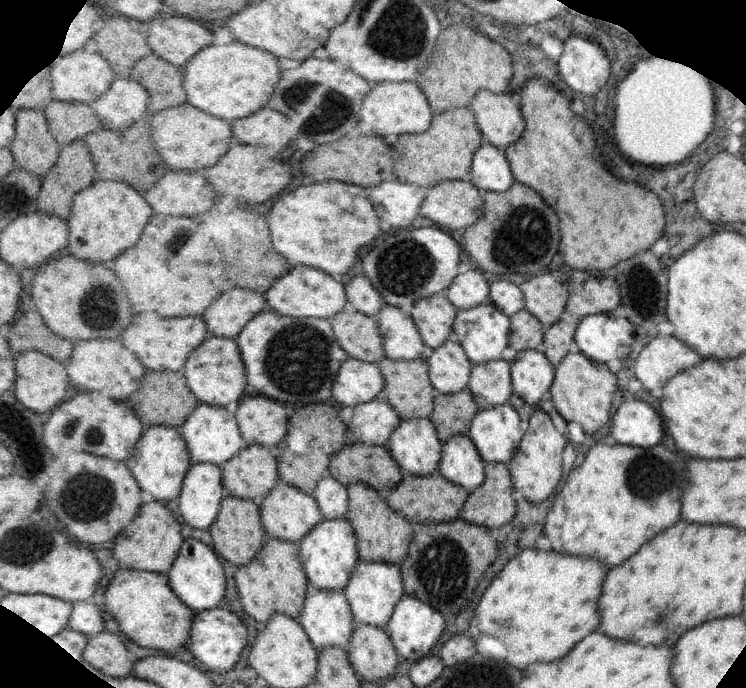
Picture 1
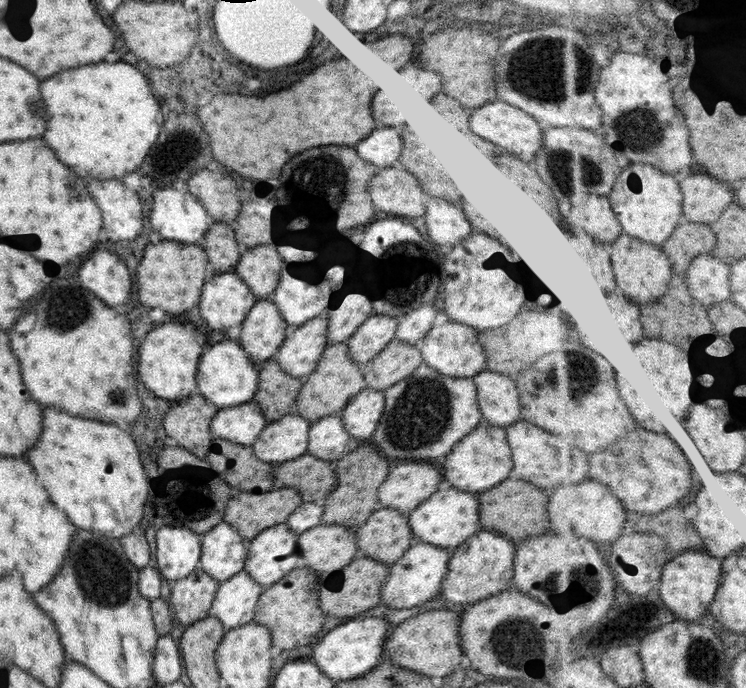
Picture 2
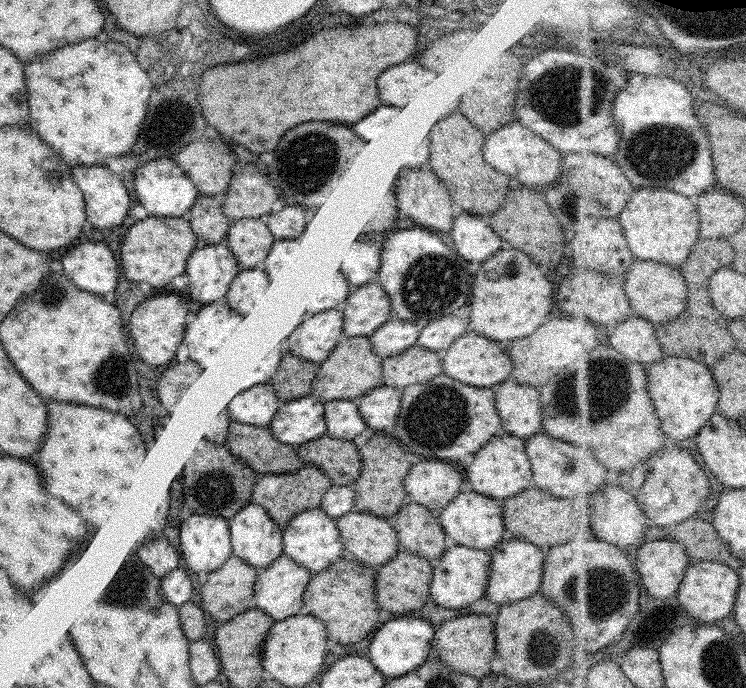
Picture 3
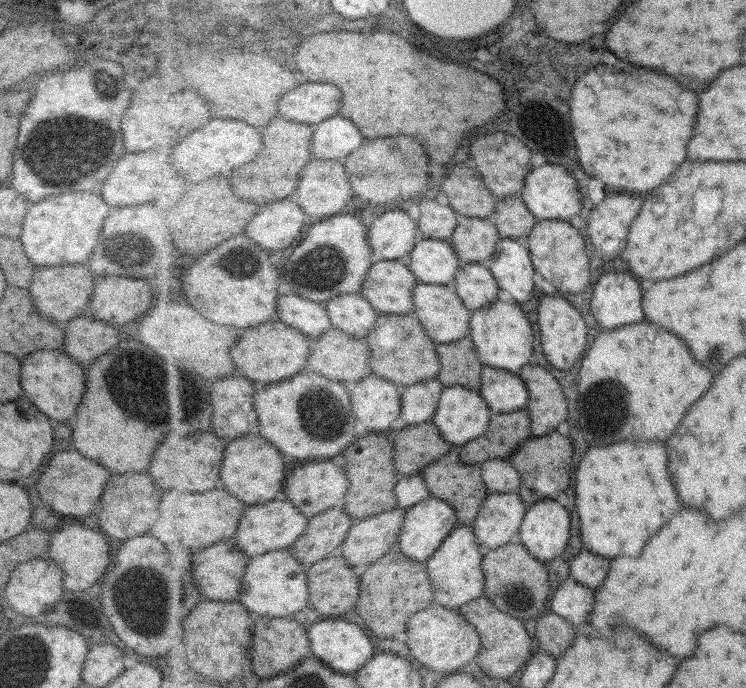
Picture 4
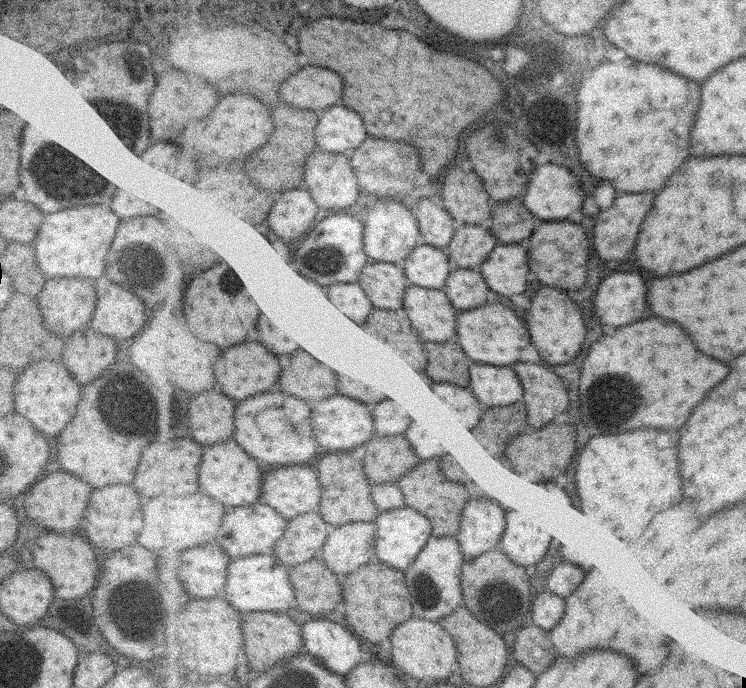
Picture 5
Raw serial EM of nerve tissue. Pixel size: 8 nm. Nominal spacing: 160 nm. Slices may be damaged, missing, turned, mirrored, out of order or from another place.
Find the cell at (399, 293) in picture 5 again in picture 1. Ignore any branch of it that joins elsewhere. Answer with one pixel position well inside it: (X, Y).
(434, 314)

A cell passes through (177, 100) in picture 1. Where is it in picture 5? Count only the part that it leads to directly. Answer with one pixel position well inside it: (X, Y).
(17, 263)

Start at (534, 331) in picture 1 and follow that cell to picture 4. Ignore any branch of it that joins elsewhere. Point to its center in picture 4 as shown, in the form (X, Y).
(474, 242)

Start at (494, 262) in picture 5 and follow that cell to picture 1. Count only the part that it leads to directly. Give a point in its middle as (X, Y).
(532, 374)

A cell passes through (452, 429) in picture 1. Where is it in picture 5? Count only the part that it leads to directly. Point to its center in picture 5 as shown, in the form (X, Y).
(447, 363)

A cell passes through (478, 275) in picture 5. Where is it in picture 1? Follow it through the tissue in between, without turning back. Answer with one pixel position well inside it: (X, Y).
(490, 384)

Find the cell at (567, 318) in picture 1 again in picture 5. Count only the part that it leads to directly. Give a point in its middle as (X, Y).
(511, 223)

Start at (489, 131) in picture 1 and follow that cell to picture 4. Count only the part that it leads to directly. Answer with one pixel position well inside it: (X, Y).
(315, 103)

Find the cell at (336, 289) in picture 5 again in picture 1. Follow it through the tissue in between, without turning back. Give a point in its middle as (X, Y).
(402, 339)

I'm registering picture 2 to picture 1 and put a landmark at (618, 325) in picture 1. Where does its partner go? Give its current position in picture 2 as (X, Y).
(169, 199)

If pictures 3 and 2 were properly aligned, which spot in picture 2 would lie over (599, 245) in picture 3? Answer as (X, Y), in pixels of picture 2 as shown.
(595, 220)

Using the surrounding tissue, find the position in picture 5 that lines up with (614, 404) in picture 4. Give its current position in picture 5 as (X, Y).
(628, 387)

